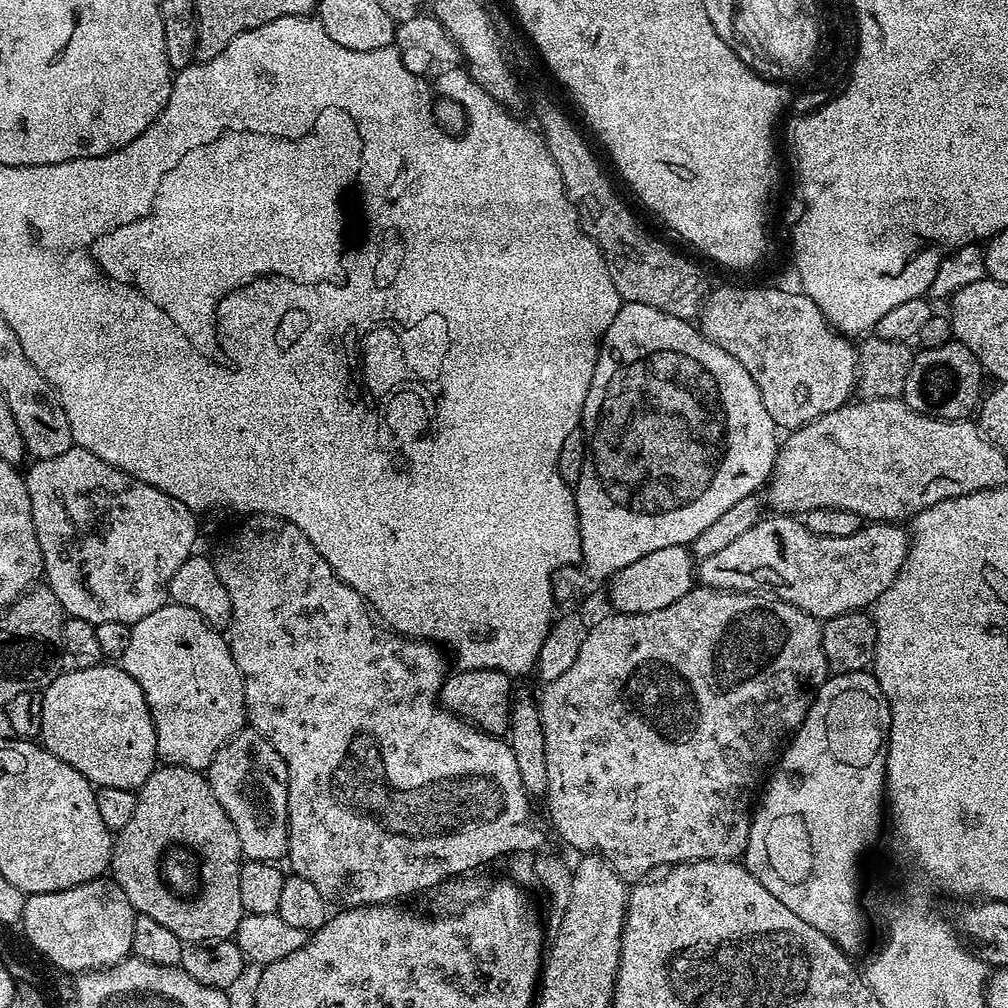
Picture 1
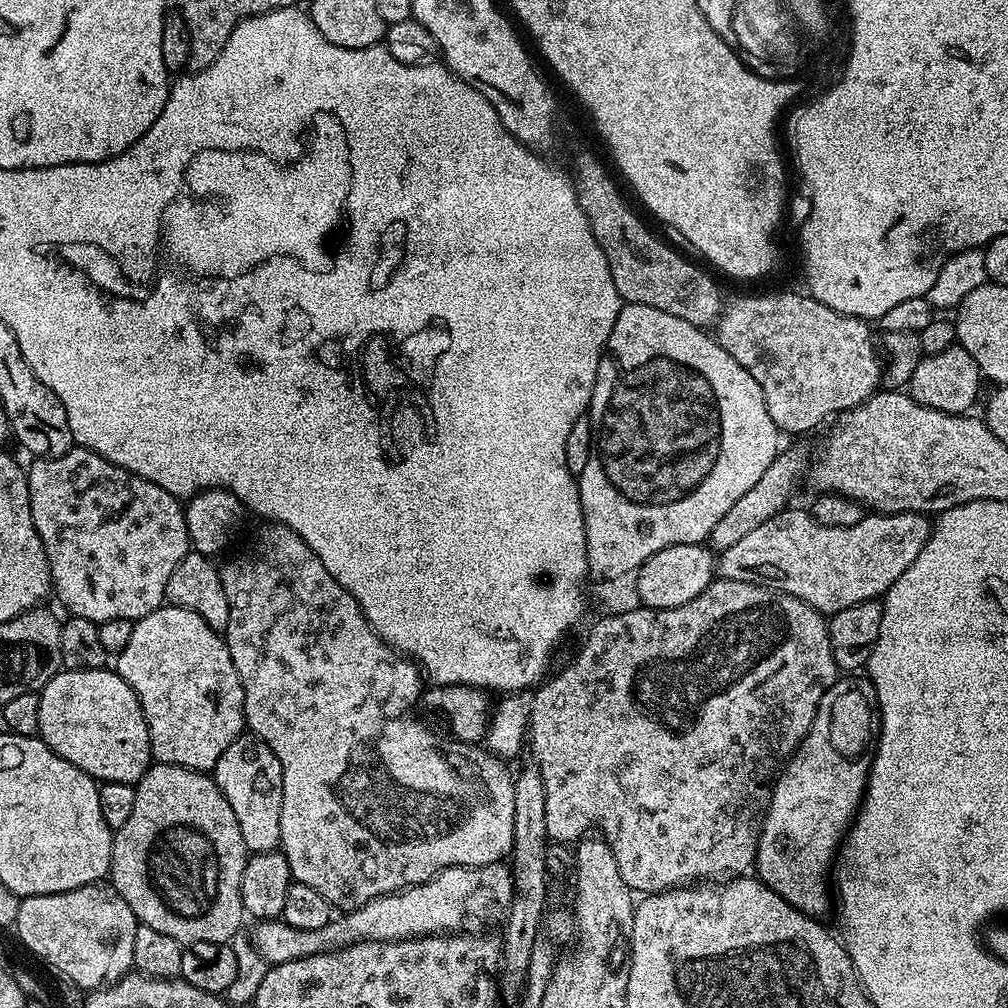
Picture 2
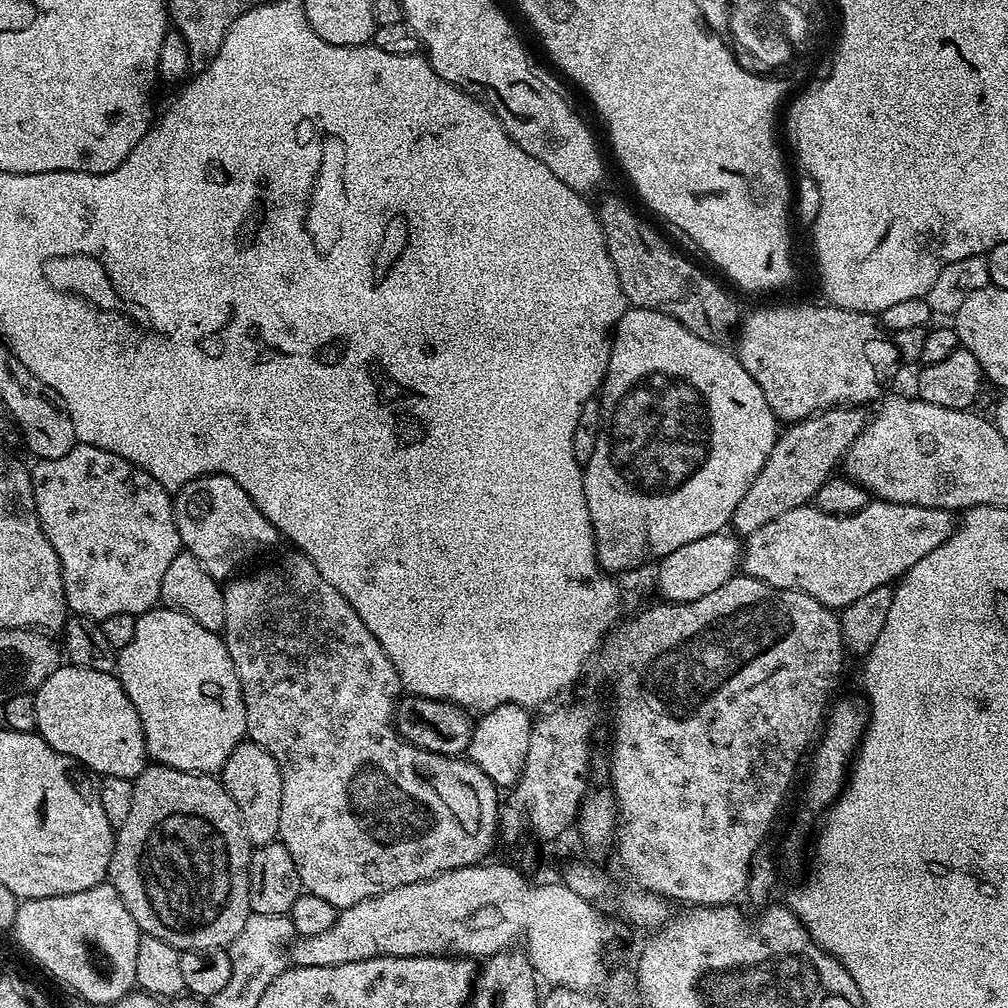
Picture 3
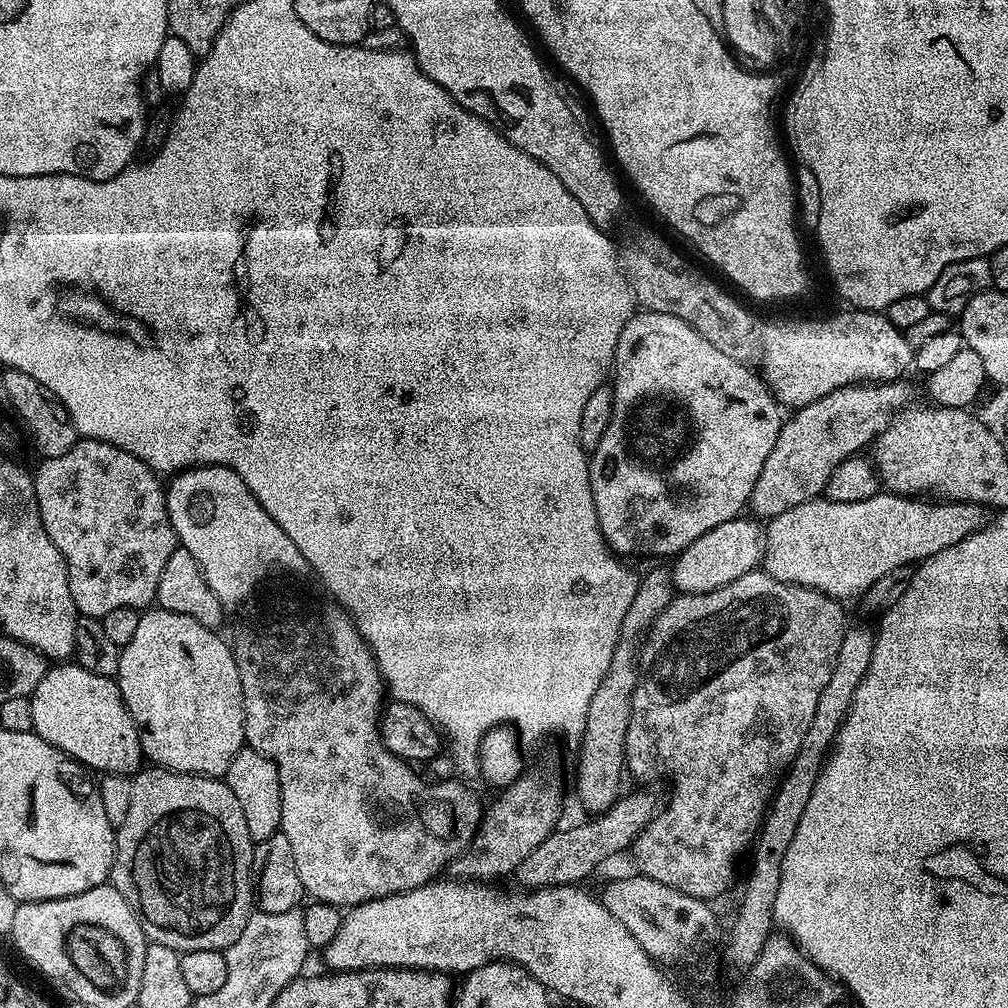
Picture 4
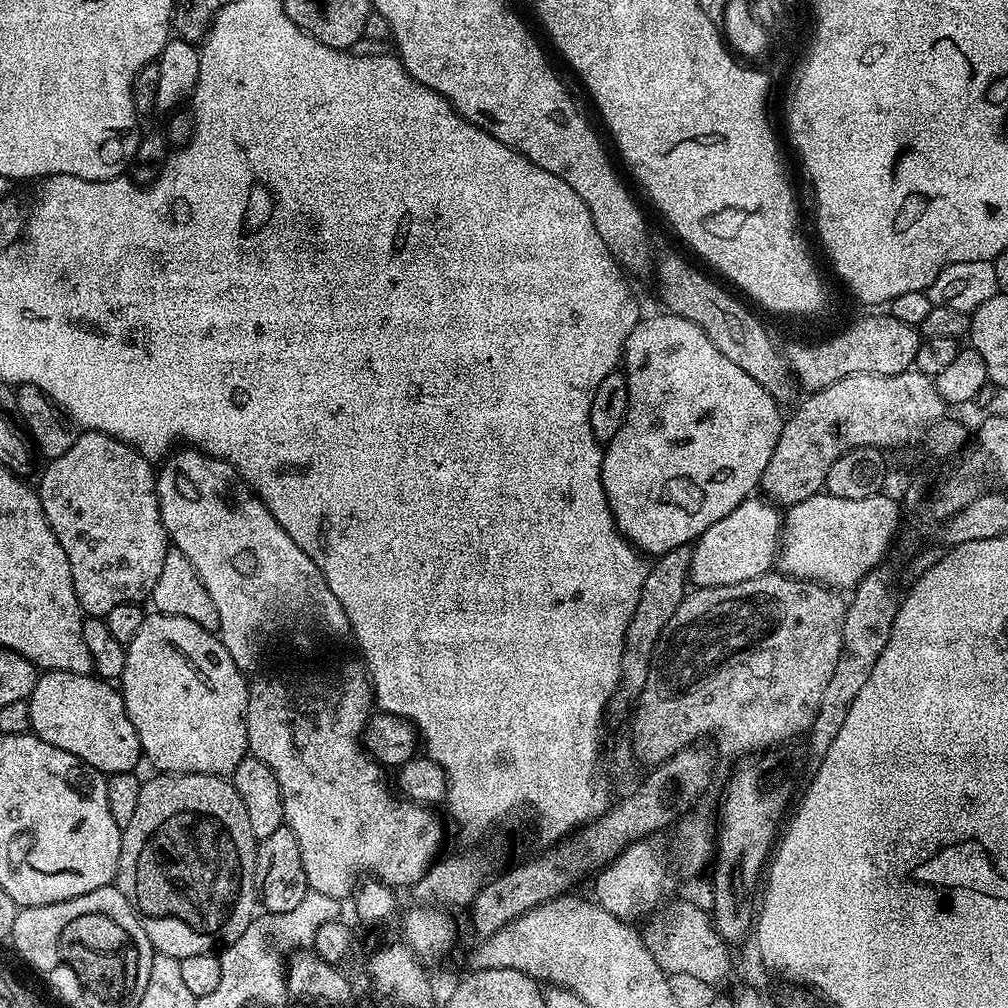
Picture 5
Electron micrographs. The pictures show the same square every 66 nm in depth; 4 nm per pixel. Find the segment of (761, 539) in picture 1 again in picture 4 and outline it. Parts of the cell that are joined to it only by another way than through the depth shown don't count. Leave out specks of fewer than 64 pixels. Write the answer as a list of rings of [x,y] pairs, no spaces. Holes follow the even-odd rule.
[[[880,490],[875,496],[858,502],[830,501],[825,498],[808,500],[802,506],[794,506],[790,510],[786,510],[786,514],[778,514],[767,521],[768,528],[766,524],[762,532],[764,537],[762,568],[763,571],[769,572],[774,578],[778,578],[778,582],[797,584],[803,588],[813,588],[822,594],[826,594],[830,598],[847,602],[847,600],[854,599],[855,596],[856,599],[863,597],[864,593],[874,586],[874,582],[882,578],[888,571],[895,570],[900,566],[906,566],[907,564],[913,566],[919,565],[921,562],[929,560],[931,556],[937,556],[942,550],[946,550],[946,546],[954,546],[958,542],[962,542],[962,538],[966,538],[984,527],[986,523],[986,515],[984,516],[984,512],[985,509],[978,504],[970,504],[967,502],[921,502],[919,499],[898,496],[887,490]]]

